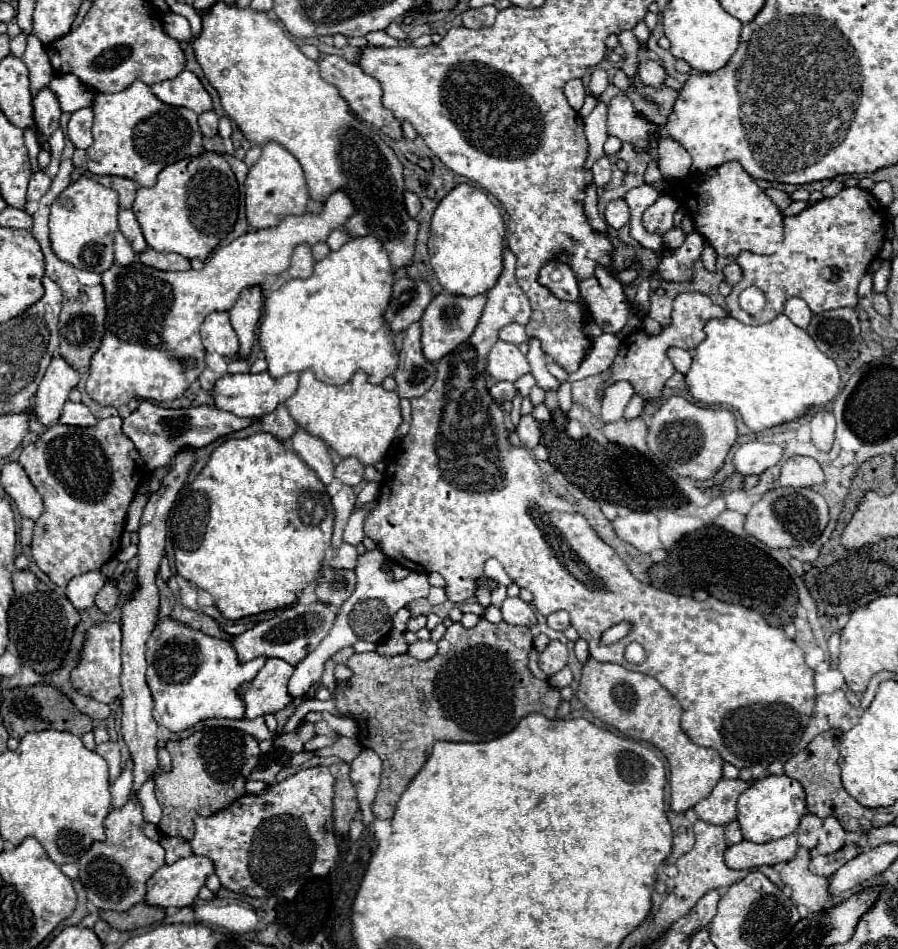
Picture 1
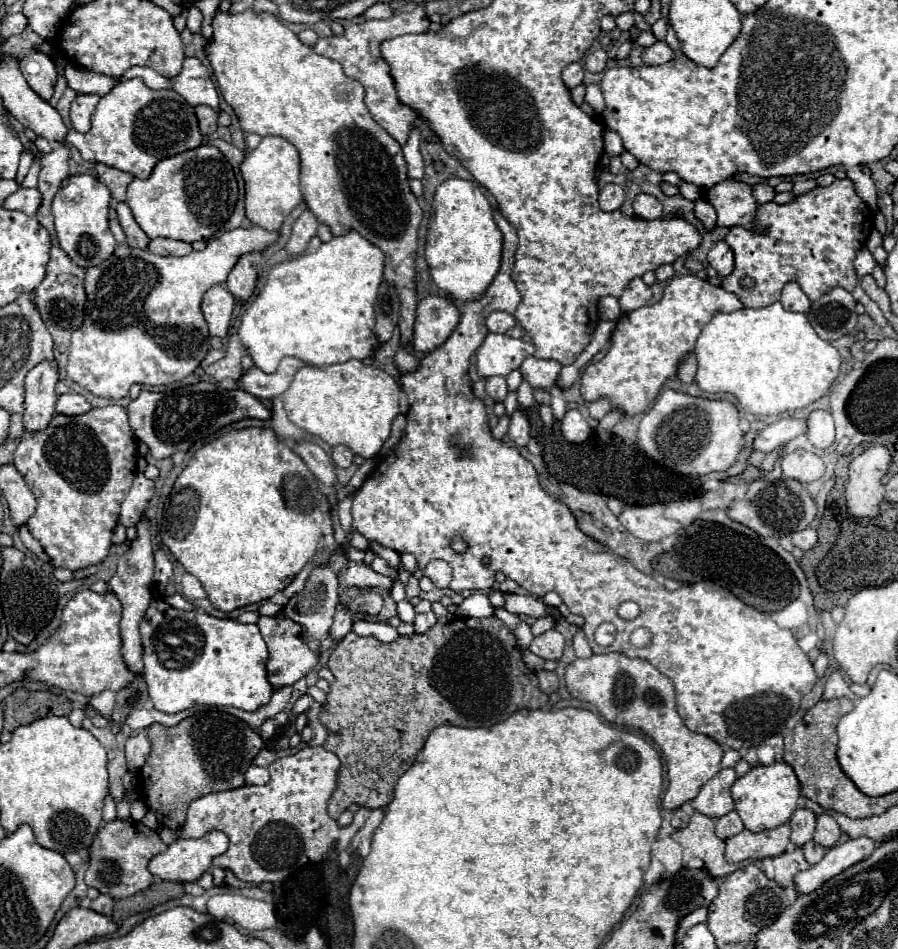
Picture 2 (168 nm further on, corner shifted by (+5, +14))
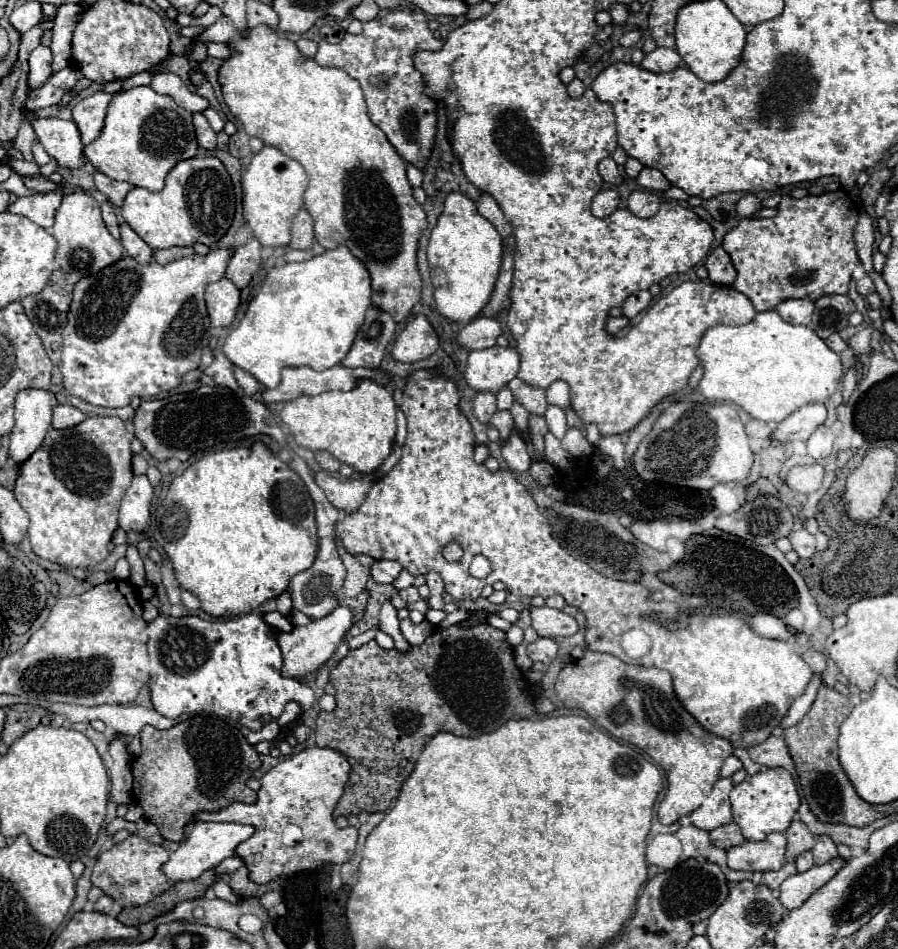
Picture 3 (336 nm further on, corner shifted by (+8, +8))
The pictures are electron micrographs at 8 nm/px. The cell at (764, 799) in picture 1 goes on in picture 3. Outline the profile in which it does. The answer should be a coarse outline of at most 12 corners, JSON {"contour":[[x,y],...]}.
{"contour":[[767,768],[731,790],[747,840],[785,832],[799,794],[785,768]]}

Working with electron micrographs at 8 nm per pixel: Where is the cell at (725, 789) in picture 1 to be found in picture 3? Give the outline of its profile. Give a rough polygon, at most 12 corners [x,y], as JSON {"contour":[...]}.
{"contour":[[719,778],[705,802],[689,816],[701,830],[733,820],[731,778]]}

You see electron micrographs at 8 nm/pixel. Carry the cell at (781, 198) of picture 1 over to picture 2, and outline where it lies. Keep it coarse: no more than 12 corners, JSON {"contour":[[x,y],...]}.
{"contour":[[766,182],[756,184],[754,198],[758,204],[772,202],[776,190]]}

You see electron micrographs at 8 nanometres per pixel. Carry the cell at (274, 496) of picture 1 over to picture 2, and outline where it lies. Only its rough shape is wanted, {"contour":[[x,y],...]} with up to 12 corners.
{"contour":[[272,428],[206,442],[162,542],[184,596],[272,598],[316,554],[318,480]]}

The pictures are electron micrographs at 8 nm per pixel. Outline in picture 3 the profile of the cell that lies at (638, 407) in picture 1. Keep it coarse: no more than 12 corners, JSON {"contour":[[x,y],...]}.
{"contour":[[603,436],[597,448],[623,470],[623,442],[619,436]]}

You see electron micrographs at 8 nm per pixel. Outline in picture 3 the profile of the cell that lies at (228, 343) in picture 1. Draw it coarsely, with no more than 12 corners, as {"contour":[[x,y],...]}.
{"contour":[[223,276],[207,286],[211,326],[229,326],[241,290]]}

